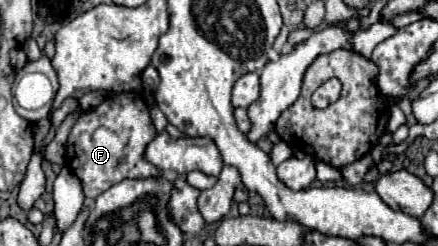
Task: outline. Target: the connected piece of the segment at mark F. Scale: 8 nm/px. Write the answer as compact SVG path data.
M121 92L107 96L97 108L83 112L83 118L75 122L67 140L65 162L83 182L83 192L89 200L99 196L113 184L125 178L149 178L159 176L161 170L153 168L145 158L143 150L155 136L155 128L149 118L149 108L141 94Z

